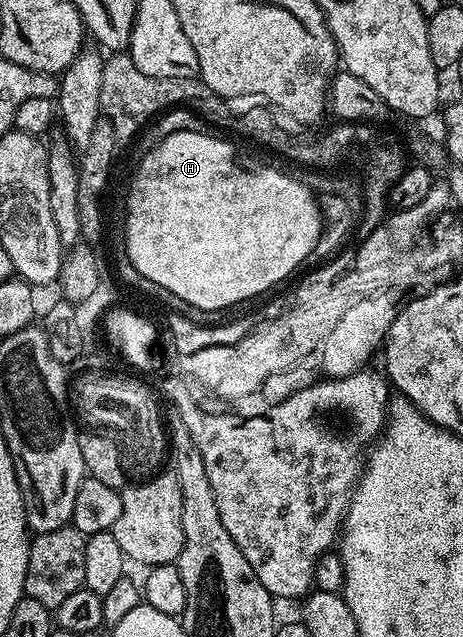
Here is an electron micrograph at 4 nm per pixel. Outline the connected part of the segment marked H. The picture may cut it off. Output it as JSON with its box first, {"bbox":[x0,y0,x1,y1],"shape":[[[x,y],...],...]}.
{"bbox":[124,130,323,311],"shape":[[[205,130],[189,132],[175,132],[168,135],[161,142],[150,147],[149,151],[140,155],[141,163],[133,174],[133,183],[129,186],[129,195],[125,198],[125,254],[124,257],[147,280],[155,280],[159,288],[167,288],[167,292],[175,292],[179,300],[187,300],[195,308],[204,310],[228,311],[235,304],[246,302],[248,298],[260,299],[261,294],[268,292],[272,286],[280,284],[284,278],[289,278],[305,261],[313,257],[313,249],[319,240],[323,229],[321,209],[317,207],[317,194],[309,190],[297,178],[285,174],[285,170],[278,168],[273,174],[241,174],[241,170],[233,170],[233,162],[229,162],[229,142],[221,146],[221,136]]]}

